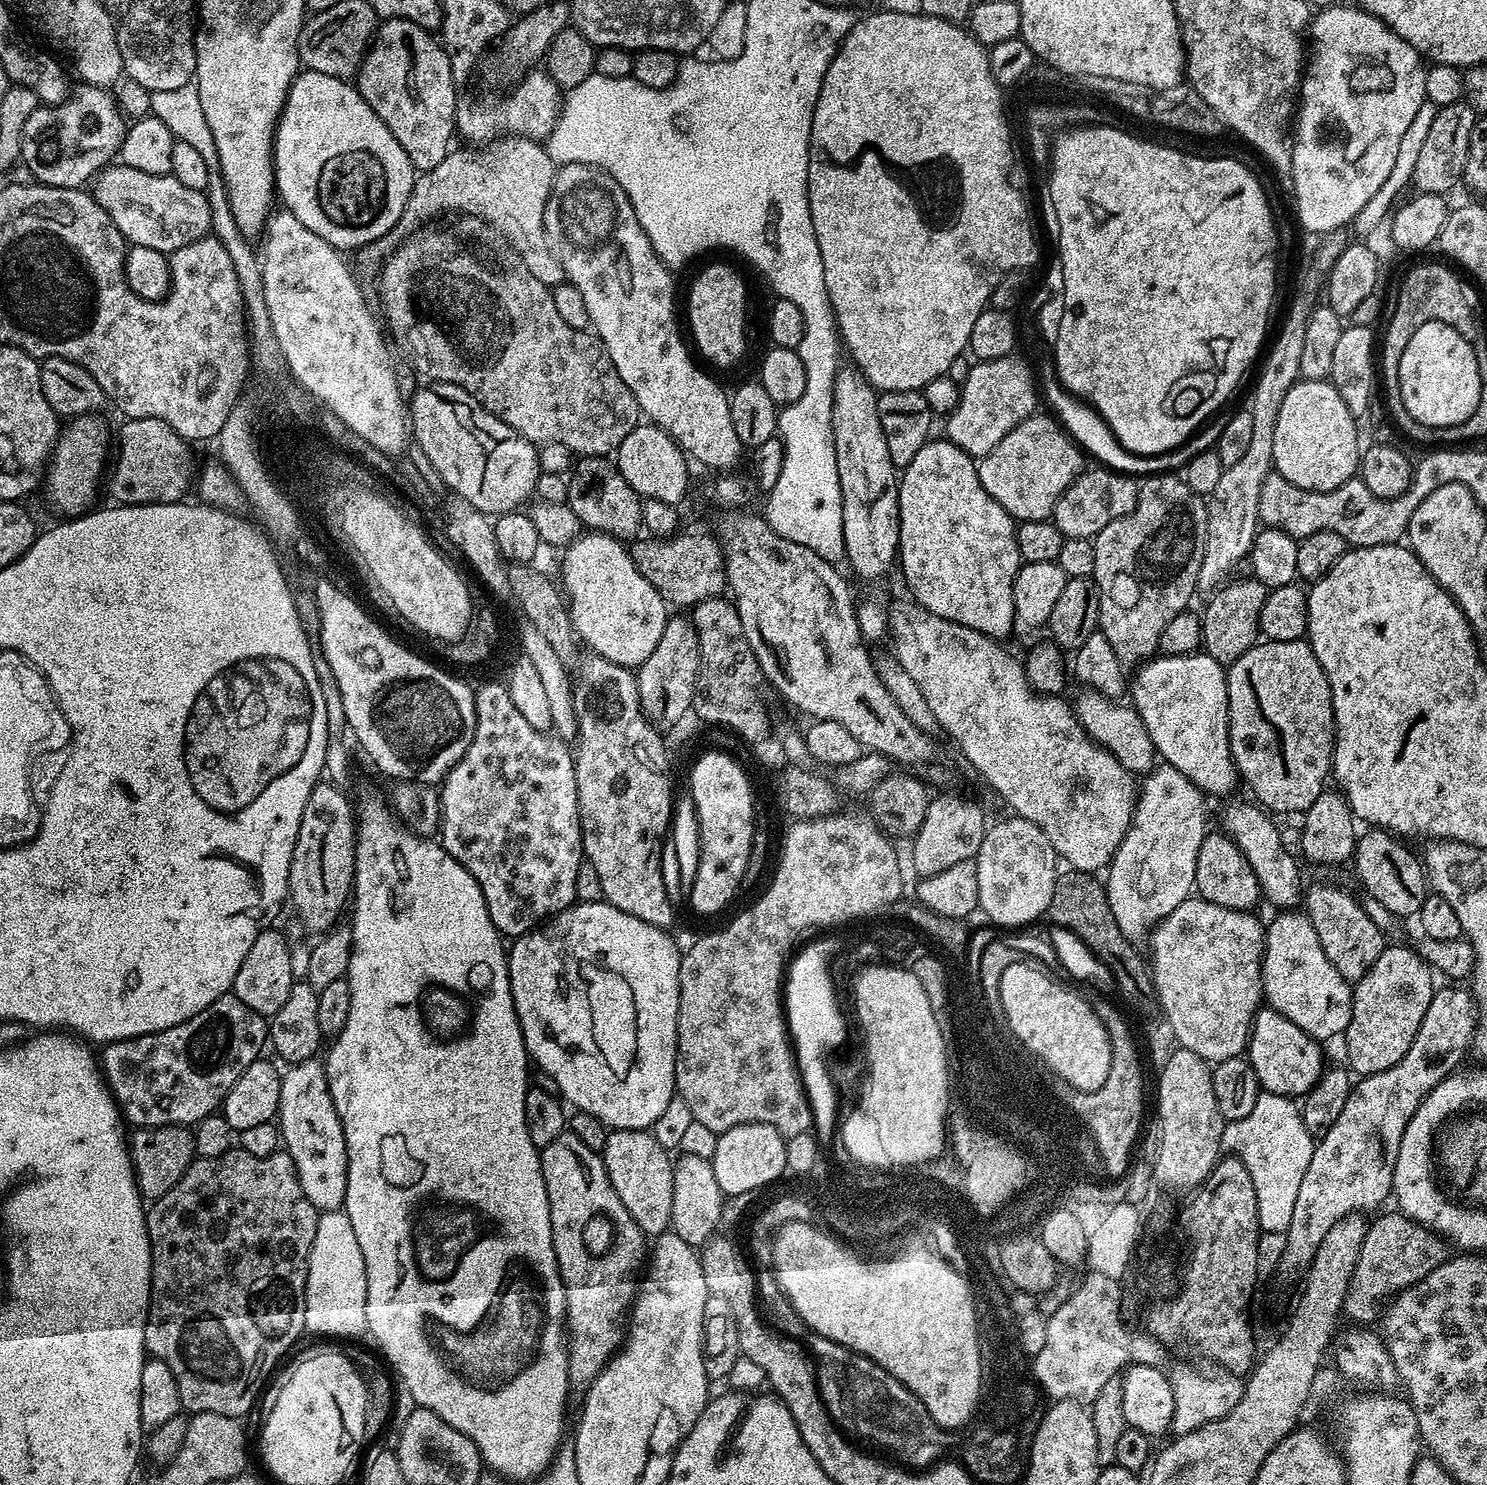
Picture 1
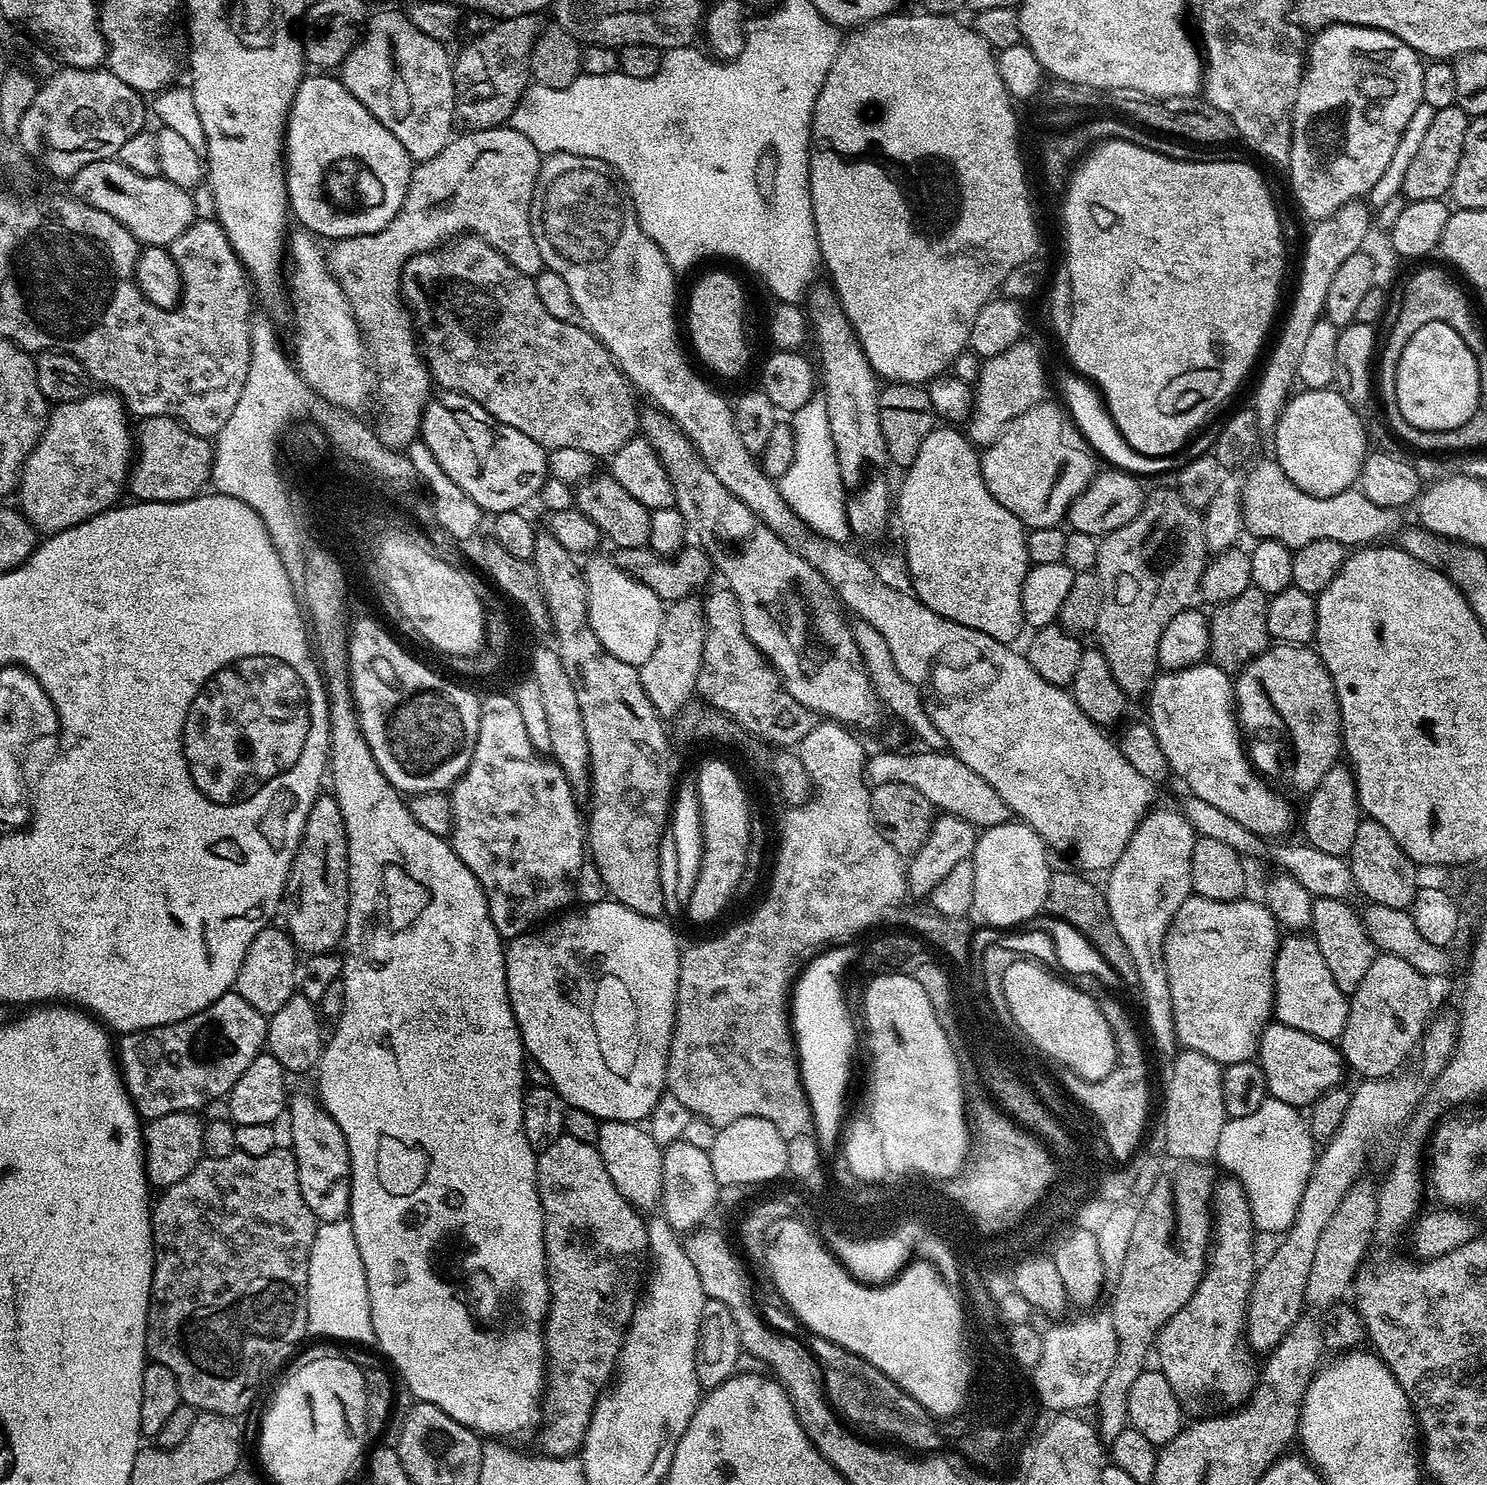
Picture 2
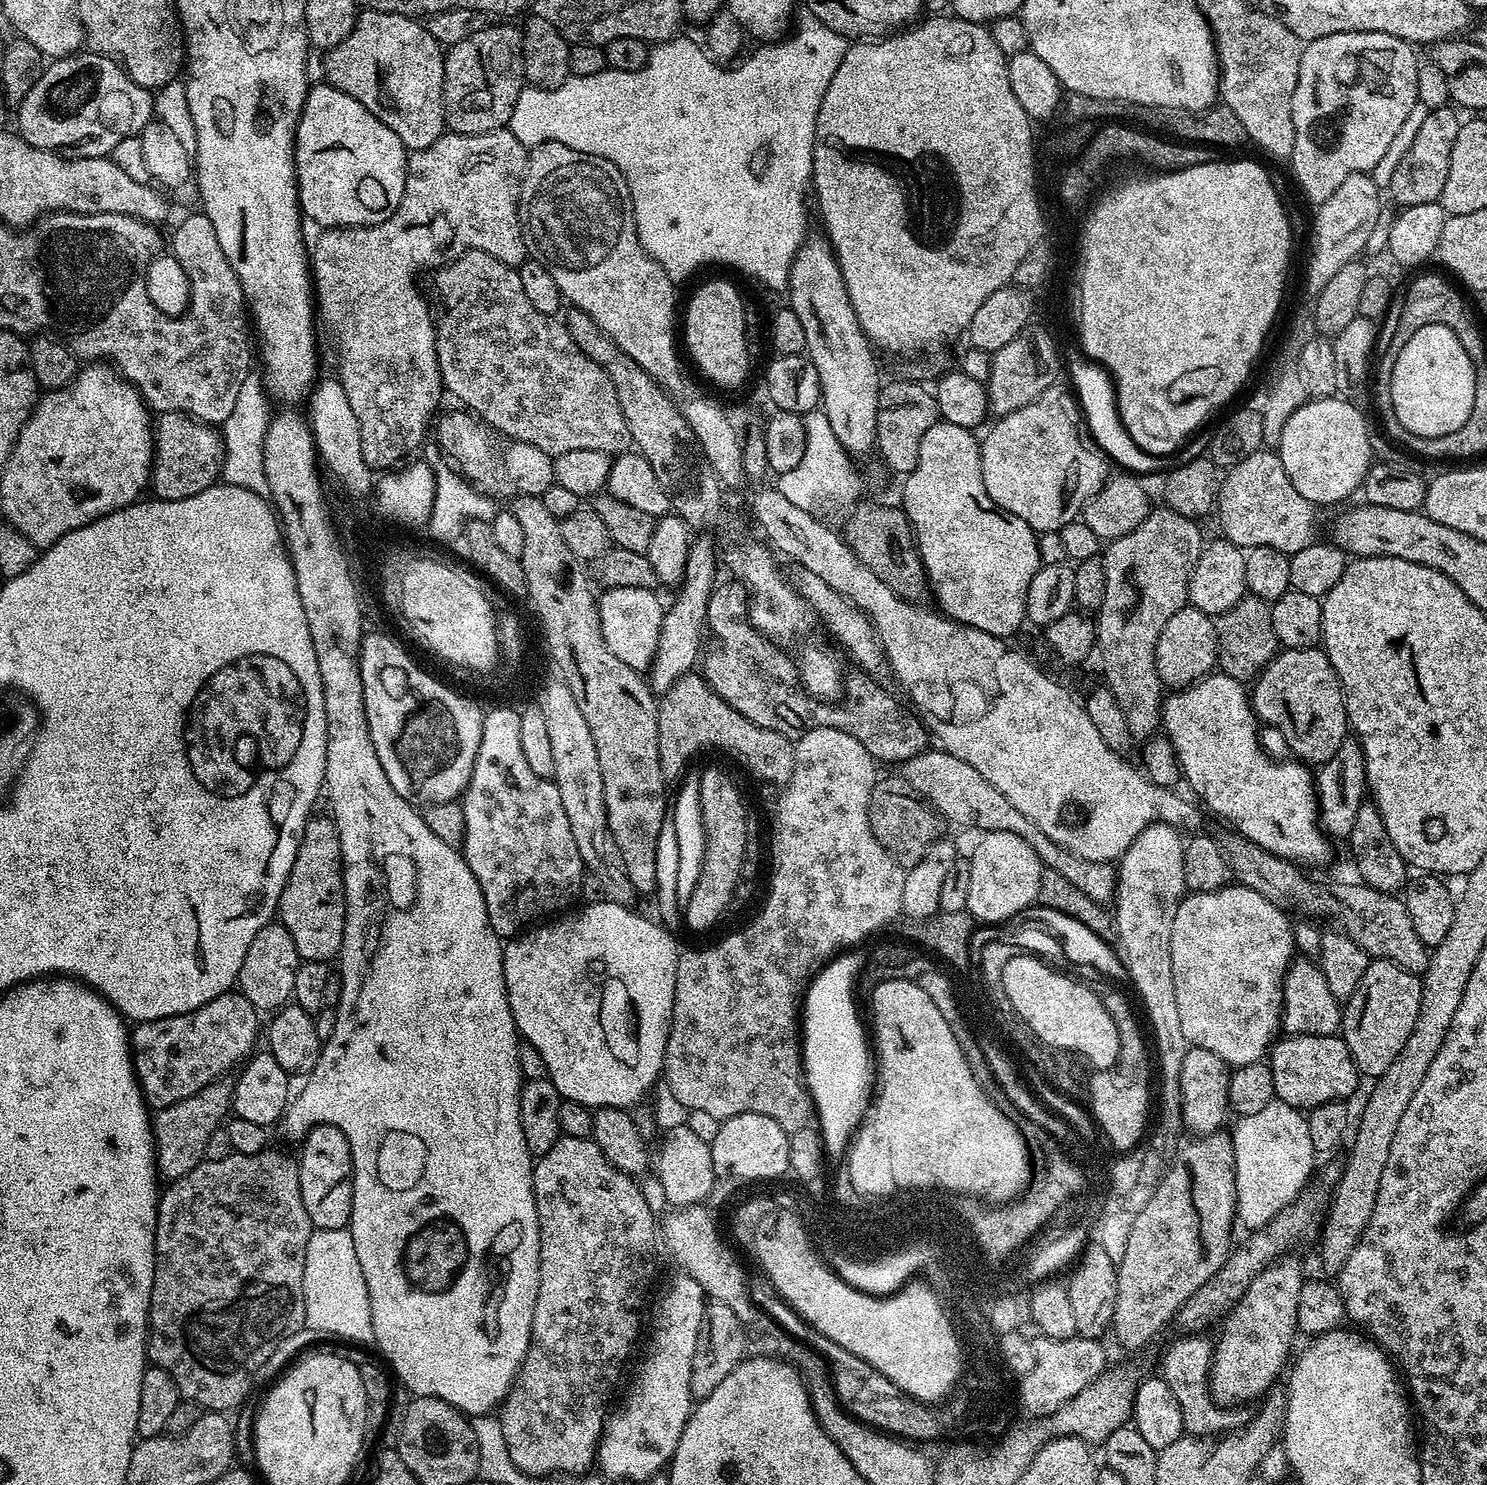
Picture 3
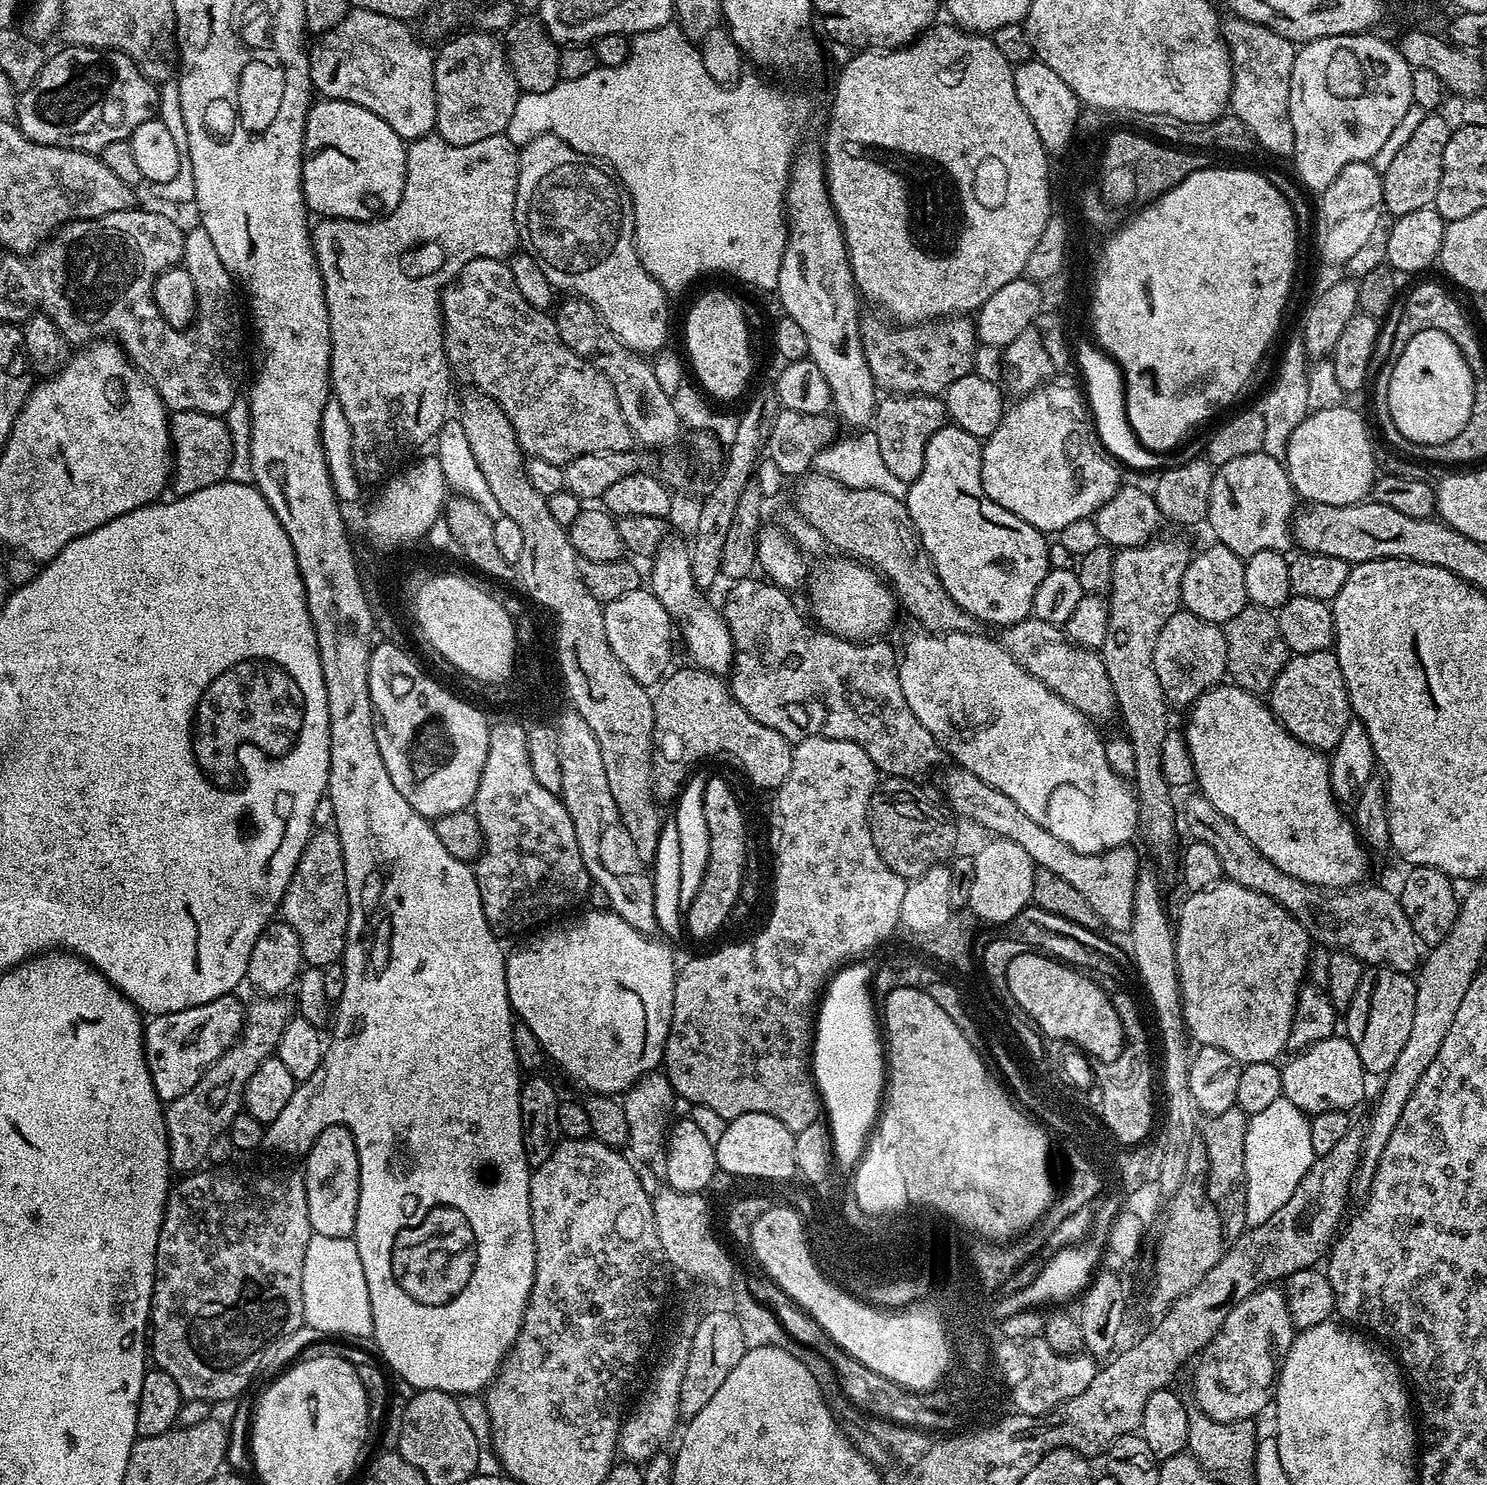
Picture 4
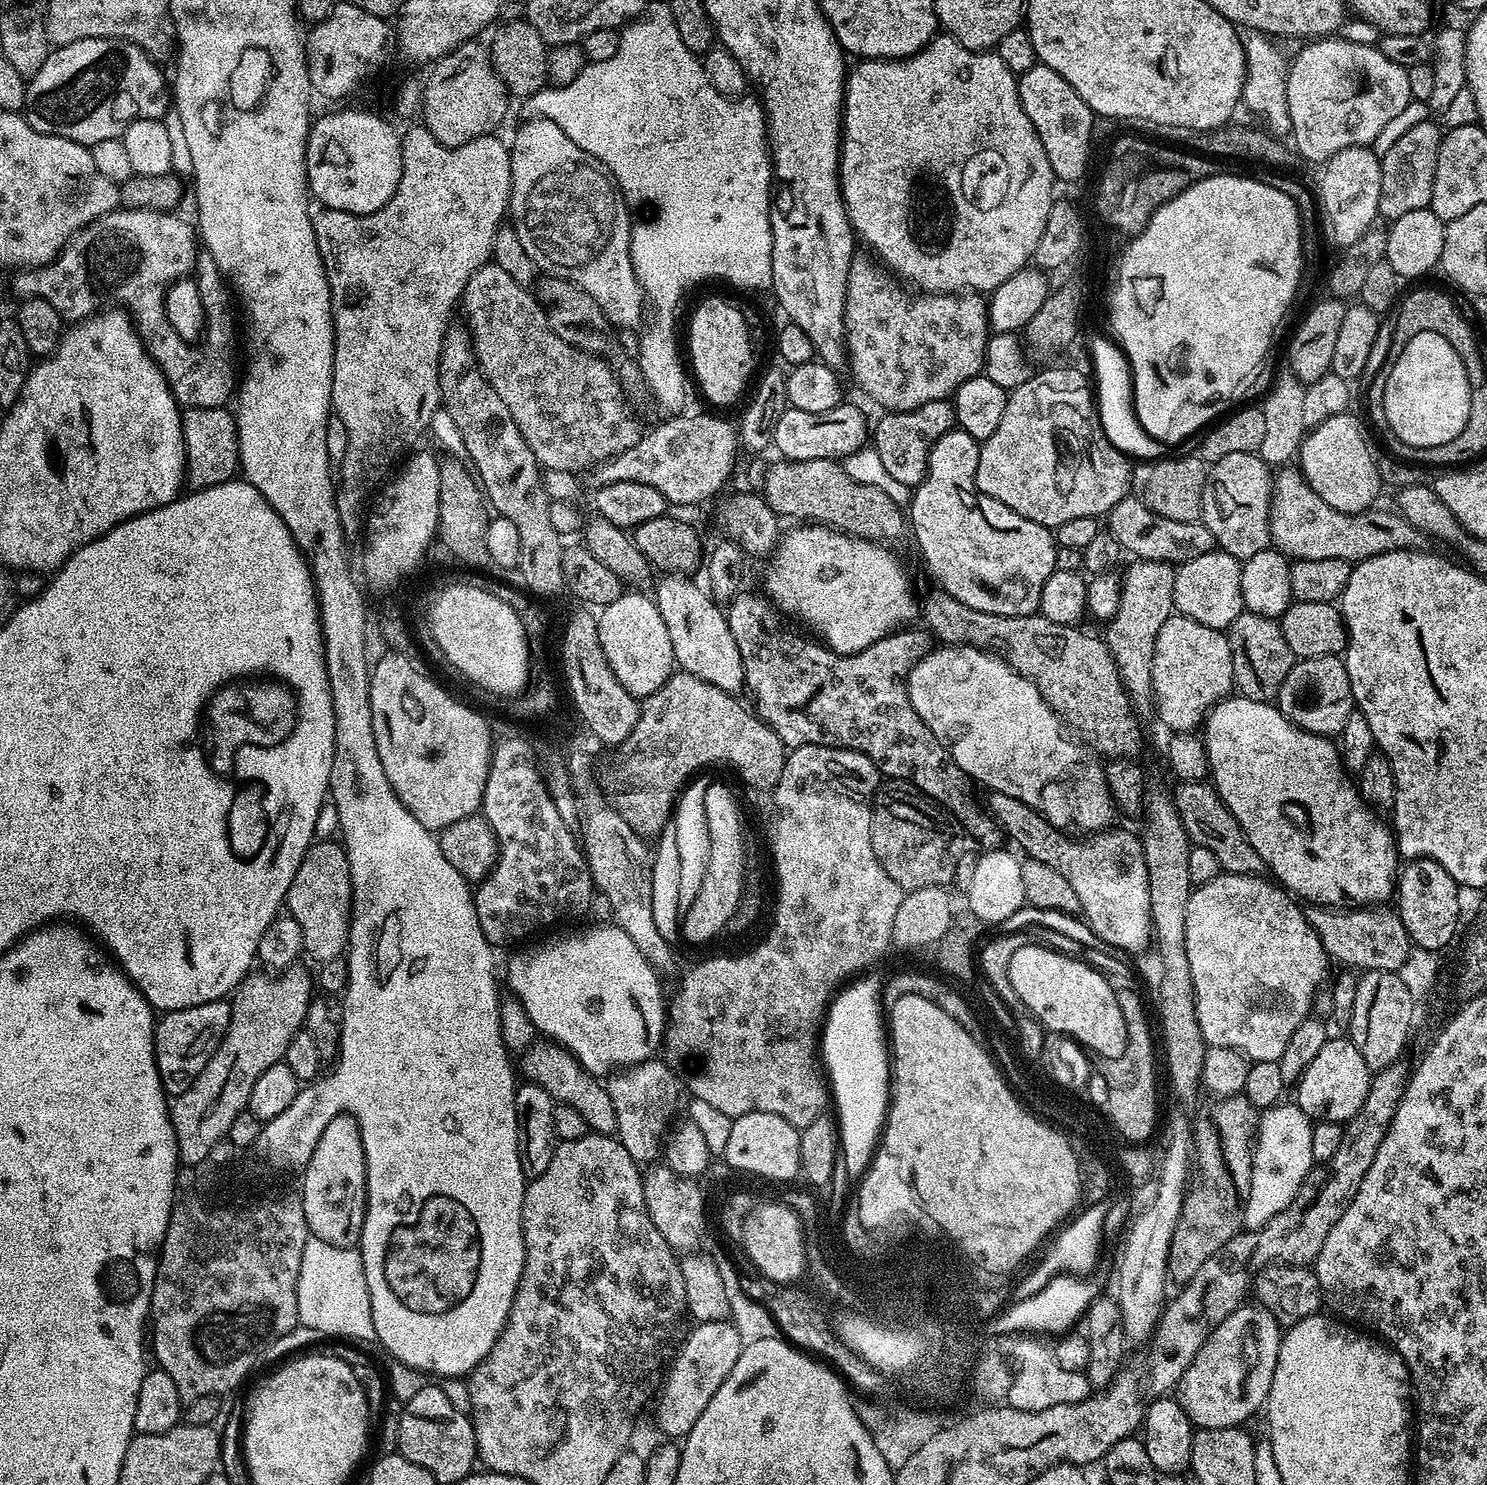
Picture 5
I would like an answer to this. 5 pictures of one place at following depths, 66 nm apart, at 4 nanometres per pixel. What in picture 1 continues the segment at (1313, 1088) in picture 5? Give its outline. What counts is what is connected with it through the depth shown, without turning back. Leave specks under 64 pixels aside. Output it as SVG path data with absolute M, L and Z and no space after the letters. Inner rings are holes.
M1264 1006L1252 1020L1252 1032L1248 1035L1246 1059L1257 1076L1259 1087L1270 1094L1303 1098L1326 1071L1321 1041L1308 1036L1294 1022L1290 1022L1273 1008Z

